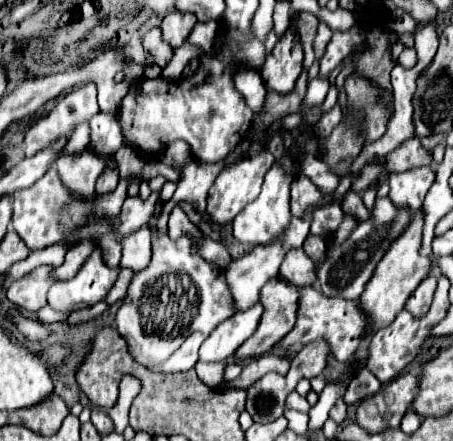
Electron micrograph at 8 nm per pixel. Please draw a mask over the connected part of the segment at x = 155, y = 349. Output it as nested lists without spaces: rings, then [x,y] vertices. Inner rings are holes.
[[[156,217],[148,221],[152,227],[152,261],[146,269],[138,271],[134,281],[128,287],[126,303],[120,307],[116,315],[118,333],[126,339],[130,355],[146,365],[150,371],[158,373],[180,373],[184,369],[192,369],[198,361],[198,349],[204,339],[216,329],[218,323],[232,317],[232,309],[228,309],[228,285],[224,285],[224,269],[216,269],[216,265],[208,265],[200,261],[196,253],[192,253],[192,241],[188,237],[180,237],[178,241],[170,241],[168,237],[156,237],[154,225]],[[168,317],[178,317],[178,337],[168,335]]]

